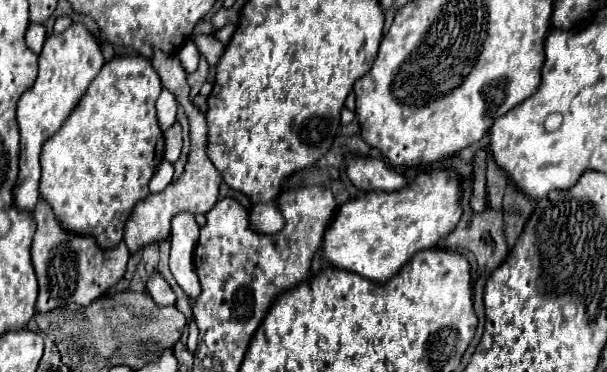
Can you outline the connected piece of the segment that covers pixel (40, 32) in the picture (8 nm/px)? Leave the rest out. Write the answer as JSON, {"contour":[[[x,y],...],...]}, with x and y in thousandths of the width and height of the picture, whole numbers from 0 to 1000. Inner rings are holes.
{"contour":[[[49,62],[49,67],[46,67],[46,83],[43,83],[43,121],[46,121],[56,142],[66,142],[66,132],[69,132],[69,121],[72,121],[72,105],[76,105],[72,67]]]}

